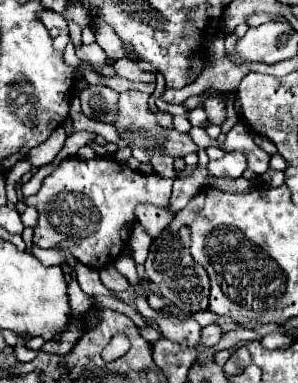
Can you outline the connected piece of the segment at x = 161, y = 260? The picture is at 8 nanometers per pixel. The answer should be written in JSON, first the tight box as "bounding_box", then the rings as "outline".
{"bounding_box":[146,228,210,312],"outline":[[[180,228],[178,232],[162,230],[160,236],[152,242],[150,254],[146,260],[146,274],[148,280],[156,284],[160,294],[168,298],[176,308],[182,312],[200,312],[208,310],[208,294],[210,294],[210,280],[206,270],[190,256],[190,230]]]}

